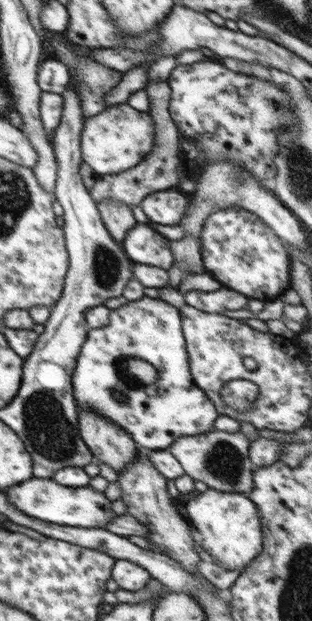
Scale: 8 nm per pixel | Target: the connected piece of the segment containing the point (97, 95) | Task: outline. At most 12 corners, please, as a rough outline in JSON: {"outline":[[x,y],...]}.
{"outline":[[47,43],[78,86],[82,115],[97,117],[123,73]]}

